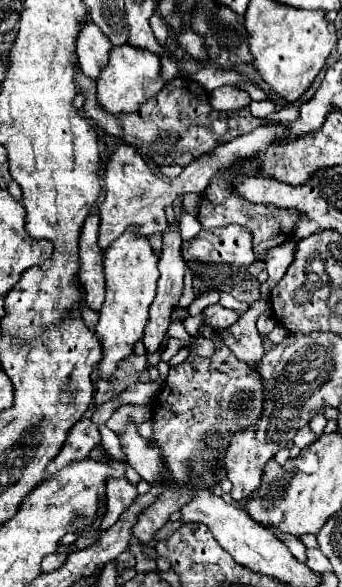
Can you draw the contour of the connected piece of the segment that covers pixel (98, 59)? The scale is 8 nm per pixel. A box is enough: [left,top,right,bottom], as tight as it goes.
[76,21,112,79]

